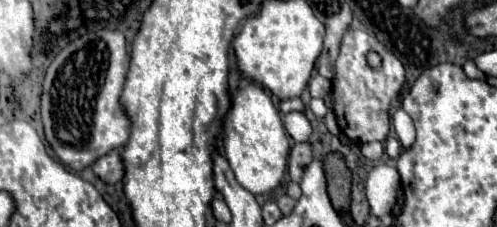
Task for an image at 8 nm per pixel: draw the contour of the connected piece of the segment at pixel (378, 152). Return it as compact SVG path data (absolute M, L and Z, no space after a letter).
M364 143L362 145L362 155L366 157L366 159L370 159L370 161L376 161L376 159L380 159L382 155L384 155L384 145L382 143Z

